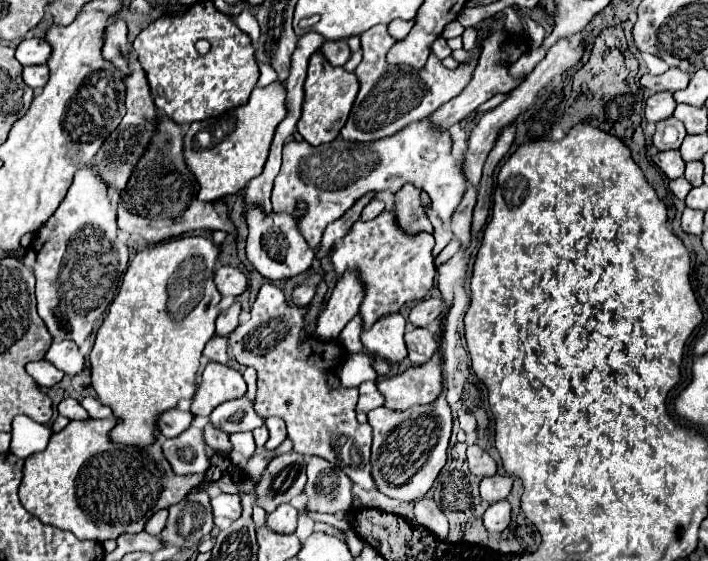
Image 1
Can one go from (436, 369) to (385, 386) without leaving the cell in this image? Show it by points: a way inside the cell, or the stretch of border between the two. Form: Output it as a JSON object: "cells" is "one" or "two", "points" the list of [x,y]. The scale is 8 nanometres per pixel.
{"cells":"one","points":[[411,373]]}

